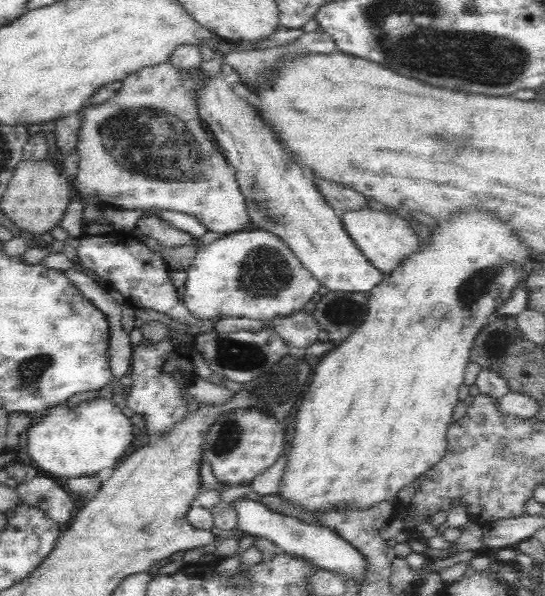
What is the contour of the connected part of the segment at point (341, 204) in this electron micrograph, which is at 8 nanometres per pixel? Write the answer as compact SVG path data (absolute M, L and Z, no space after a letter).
M314 179L314 183L326 199L326 202L338 212L339 216L347 211L357 211L369 207L368 199L365 196L337 183Z

